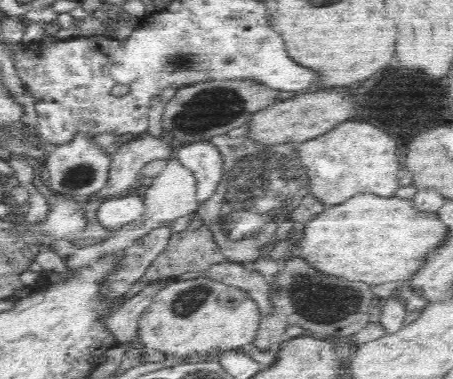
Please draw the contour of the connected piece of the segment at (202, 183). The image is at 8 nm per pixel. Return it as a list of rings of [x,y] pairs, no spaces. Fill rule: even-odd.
[[[210,141],[187,143],[178,146],[174,152],[177,159],[196,178],[196,199],[198,204],[209,200],[224,177],[223,156]]]

